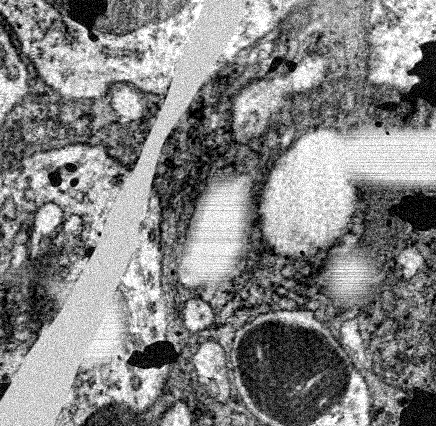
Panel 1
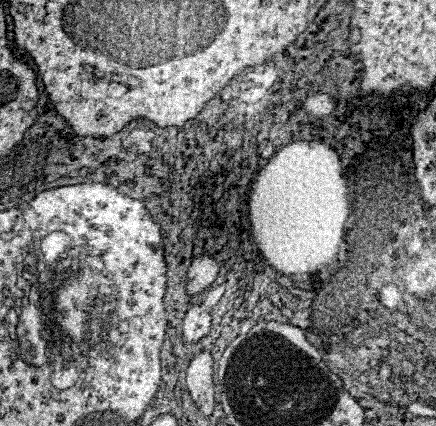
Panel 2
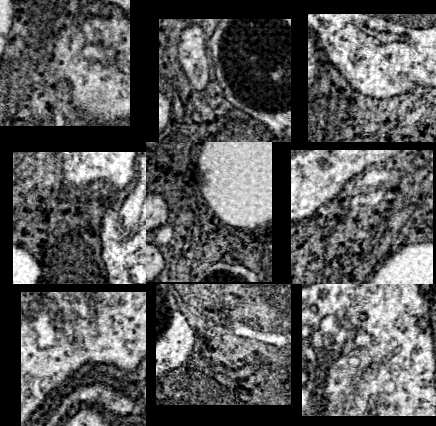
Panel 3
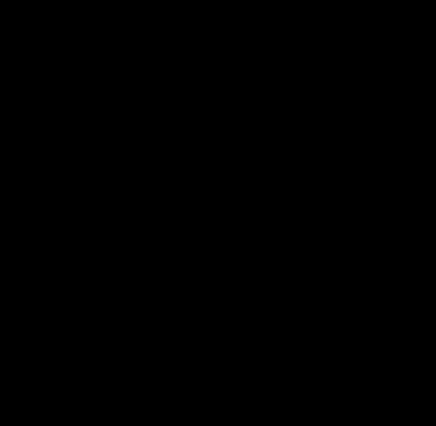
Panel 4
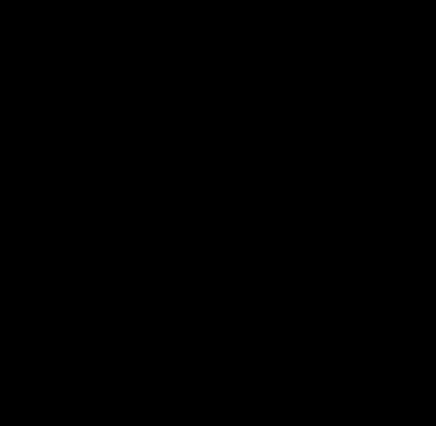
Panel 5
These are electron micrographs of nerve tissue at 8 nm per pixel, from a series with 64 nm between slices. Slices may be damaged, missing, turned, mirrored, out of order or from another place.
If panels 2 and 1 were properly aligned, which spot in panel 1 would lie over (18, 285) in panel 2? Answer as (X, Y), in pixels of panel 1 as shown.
(2, 264)

